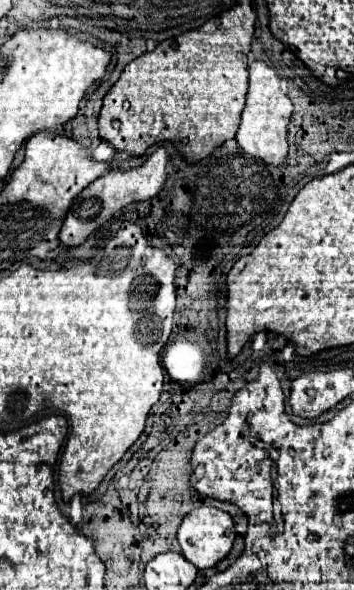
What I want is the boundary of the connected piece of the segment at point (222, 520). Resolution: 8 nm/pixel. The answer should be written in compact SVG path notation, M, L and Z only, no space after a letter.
M201 505L183 517L183 521L177 529L177 541L181 545L181 553L185 555L187 561L191 561L197 569L209 569L231 551L231 545L235 541L235 525L233 525L233 519L229 513L225 513L217 507Z

